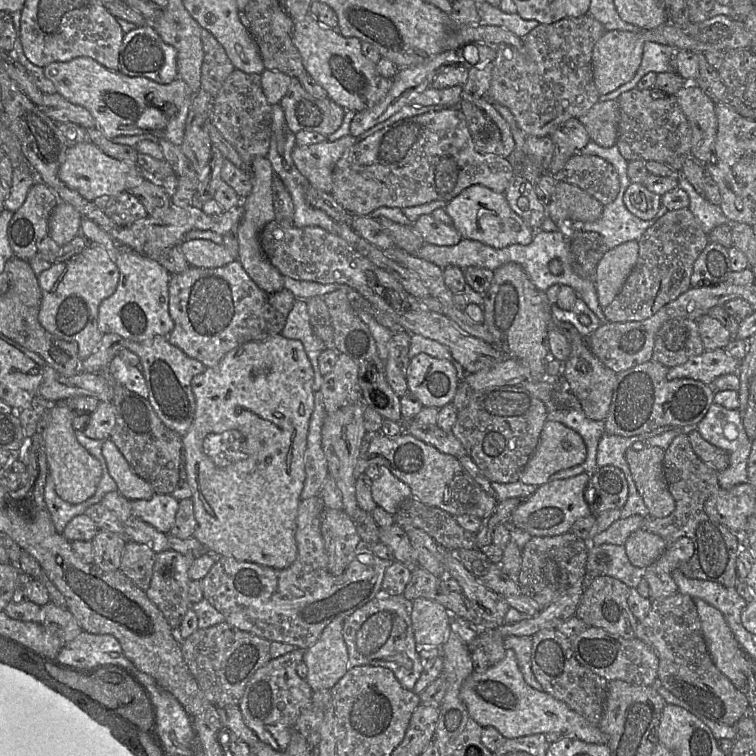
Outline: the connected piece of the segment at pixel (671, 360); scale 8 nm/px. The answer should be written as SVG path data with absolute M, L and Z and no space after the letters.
M671 319L665 322L656 334L652 361L672 368L704 351L698 321Z

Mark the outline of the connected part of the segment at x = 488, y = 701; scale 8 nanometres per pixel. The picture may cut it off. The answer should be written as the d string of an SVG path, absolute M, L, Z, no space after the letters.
M506 649L505 657L484 672L473 672L462 684L460 698L469 715L482 727L494 727L505 739L534 734L559 734L564 738L578 739L586 743L606 744L608 737L599 728L587 722L564 702L545 691L529 686L519 669L512 649Z

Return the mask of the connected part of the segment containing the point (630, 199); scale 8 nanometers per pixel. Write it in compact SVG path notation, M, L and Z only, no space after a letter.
M631 183L624 193L623 201L626 208L642 220L654 218L662 206L661 196L649 191L644 184Z

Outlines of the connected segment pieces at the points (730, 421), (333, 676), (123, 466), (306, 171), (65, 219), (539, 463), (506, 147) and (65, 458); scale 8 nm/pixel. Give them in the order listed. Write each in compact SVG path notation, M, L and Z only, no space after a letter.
M713 403L705 417L698 423L697 430L706 441L725 450L729 454L730 463L728 468L718 473L720 487L731 489L736 485L749 483L748 460L751 453L752 440L744 429L742 412L730 410Z
M331 621L316 643L305 650L303 662L308 668L305 681L313 691L330 690L348 671L349 657L342 633L343 621Z
M107 439L102 447L109 475L117 485L117 491L130 501L148 500L155 494L149 483L131 469L117 446Z
M347 135L335 141L296 146L291 157L298 171L311 185L323 192L331 193L335 164L347 149L359 141L358 137Z
M59 201L48 219L48 236L63 246L80 234L82 215L71 204Z
M547 420L520 481L539 487L553 474L584 463L586 457L587 447L580 434L560 422Z
M488 98L477 99L476 101L462 99L458 107L466 118L468 129L477 152L483 155L493 154L503 158L507 158L513 152L515 141L510 127Z
M65 402L52 403L48 407L50 421L44 429L44 446L48 464L48 474L52 478L57 495L72 505L91 498L101 480L100 463L81 446L72 428L73 410Z

